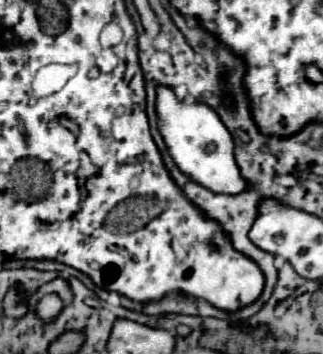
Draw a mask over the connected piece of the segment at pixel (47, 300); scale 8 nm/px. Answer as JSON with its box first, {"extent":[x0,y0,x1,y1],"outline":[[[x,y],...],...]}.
{"extent":[36,294,64,322],"outline":[[[48,294],[48,296],[44,296],[44,298],[40,300],[36,312],[38,312],[38,316],[40,316],[44,322],[50,322],[50,320],[54,320],[54,318],[58,316],[58,312],[62,310],[62,306],[64,306],[64,304],[62,304],[62,300],[60,300],[58,296]]]}

